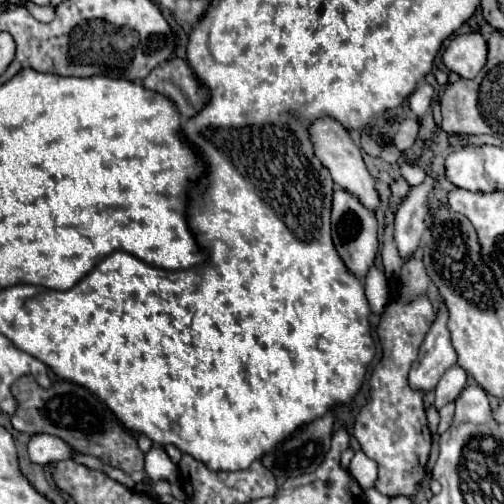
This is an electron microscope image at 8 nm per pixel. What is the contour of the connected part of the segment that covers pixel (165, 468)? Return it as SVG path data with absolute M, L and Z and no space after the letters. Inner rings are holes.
M153 447L145 455L145 479L143 479L143 483L151 489L153 483L159 479L165 479L169 483L177 481L177 465L167 457L167 453L163 449Z

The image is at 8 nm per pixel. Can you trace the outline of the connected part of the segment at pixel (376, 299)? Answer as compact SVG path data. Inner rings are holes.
M371 267L363 283L365 283L365 295L369 299L371 311L375 315L381 315L389 303L389 283L387 283L383 271L377 267Z

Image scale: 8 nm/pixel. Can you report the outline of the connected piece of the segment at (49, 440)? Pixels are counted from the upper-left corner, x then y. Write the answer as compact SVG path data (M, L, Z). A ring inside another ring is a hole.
M33 435L29 445L29 459L37 465L49 465L63 459L71 459L73 449L59 437L53 435Z

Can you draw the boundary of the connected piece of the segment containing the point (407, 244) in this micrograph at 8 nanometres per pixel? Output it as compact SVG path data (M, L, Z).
M427 175L425 183L419 187L413 187L405 201L399 205L395 211L395 223L393 223L393 235L395 235L395 245L399 251L401 259L409 259L415 255L421 235L425 233L425 217L427 217L427 195L433 191L435 179Z

